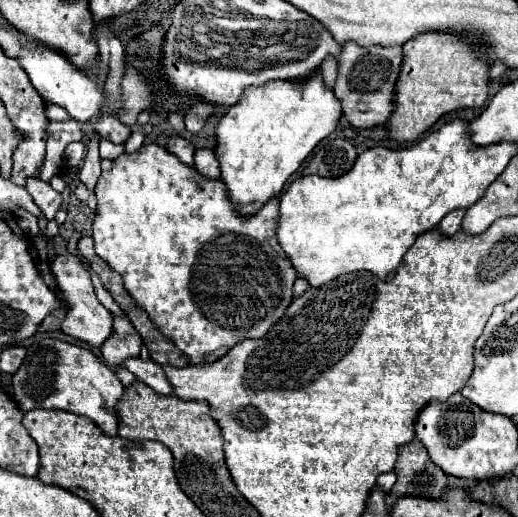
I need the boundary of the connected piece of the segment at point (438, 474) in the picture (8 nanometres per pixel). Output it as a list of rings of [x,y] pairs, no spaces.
[[[417,438],[399,448],[393,472],[397,474],[397,482],[389,492],[393,498],[423,496],[439,500],[441,492],[451,488],[445,472],[429,460],[425,446]]]

